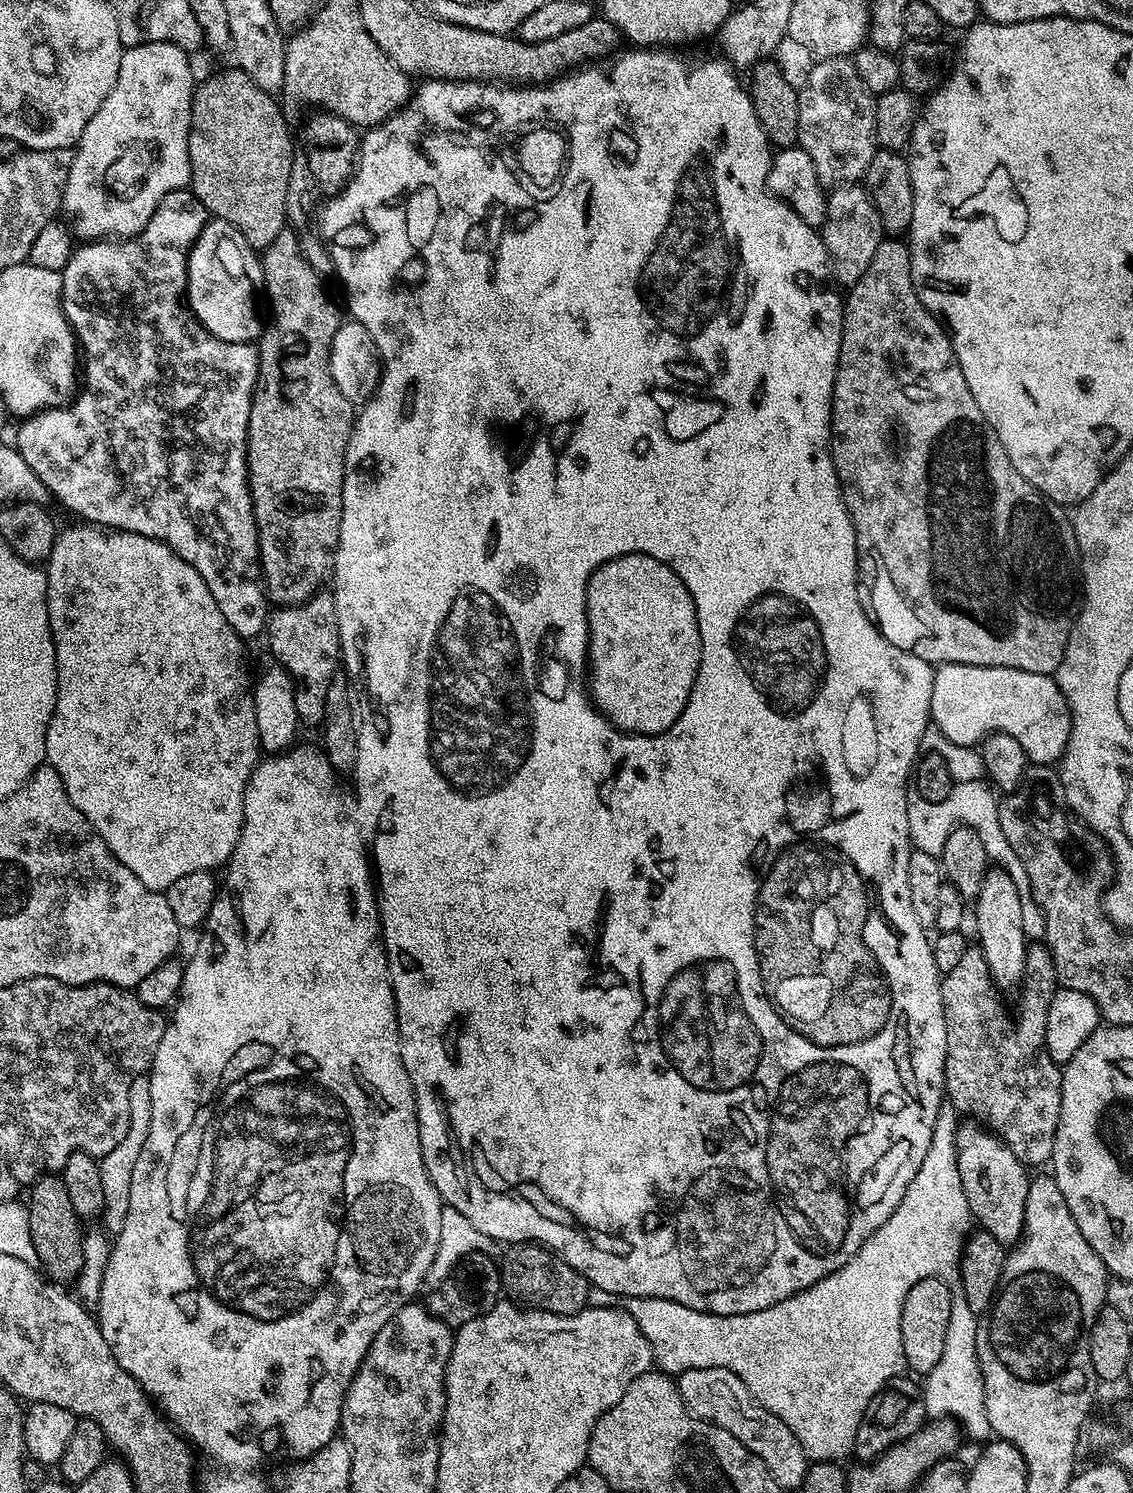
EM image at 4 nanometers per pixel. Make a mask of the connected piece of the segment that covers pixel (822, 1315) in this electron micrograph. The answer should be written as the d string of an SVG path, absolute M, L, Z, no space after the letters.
M970 1209L967 1212L894 1212L867 1239L866 1243L859 1248L854 1258L846 1266L840 1267L826 1278L820 1279L814 1286L808 1287L806 1290L800 1291L798 1294L794 1294L766 1310L758 1310L750 1314L719 1316L713 1312L690 1310L690 1306L682 1306L678 1302L670 1302L666 1298L650 1298L649 1296L625 1296L622 1300L622 1307L626 1314L630 1314L630 1318L634 1318L634 1322L638 1322L638 1328L642 1330L642 1334L646 1334L646 1342L650 1342L652 1359L659 1371L665 1374L679 1374L691 1368L725 1368L734 1374L738 1374L738 1378L742 1378L742 1382L746 1382L746 1390L750 1390L750 1394L755 1400L763 1408L770 1410L770 1414L774 1414L779 1420L786 1422L786 1426L790 1426L794 1438L798 1438L798 1442L808 1456L809 1461L831 1460L840 1462L843 1461L842 1458L847 1452L849 1455L855 1449L858 1426L862 1422L868 1404L876 1399L893 1377L901 1375L907 1367L905 1350L902 1349L901 1330L902 1305L906 1300L906 1295L910 1294L910 1290L922 1279L938 1277L947 1284L949 1289L955 1291L953 1299L962 1299L962 1302L966 1302L963 1291L958 1290L961 1287L960 1262L973 1222Z

